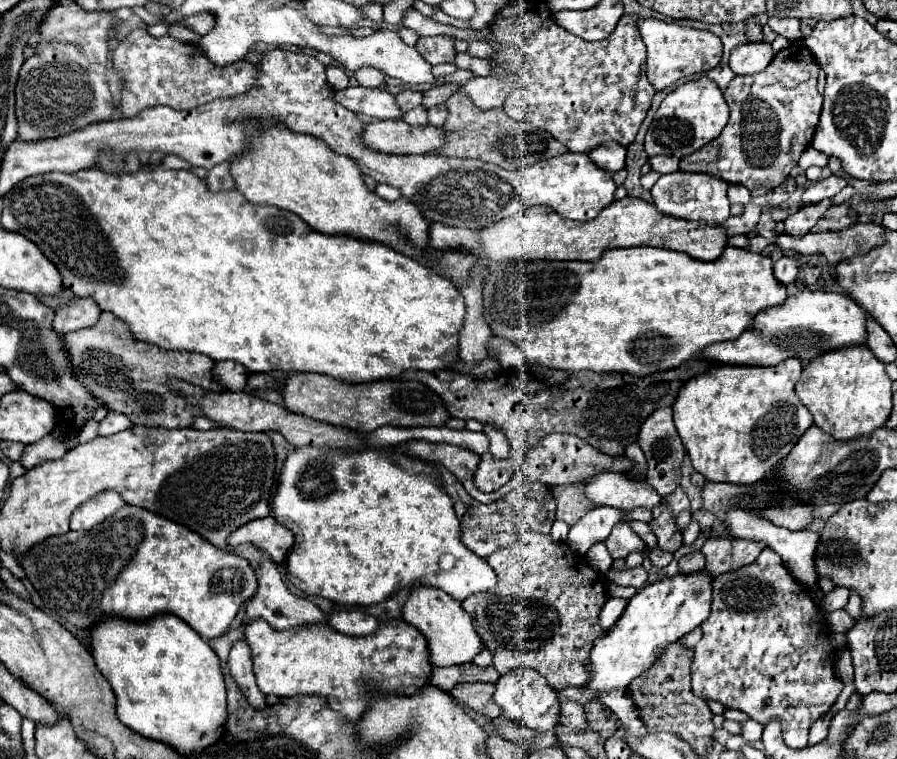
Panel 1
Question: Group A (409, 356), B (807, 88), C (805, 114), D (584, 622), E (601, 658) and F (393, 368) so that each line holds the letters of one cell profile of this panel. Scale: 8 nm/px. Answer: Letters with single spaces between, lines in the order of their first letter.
A F
B C
D
E

